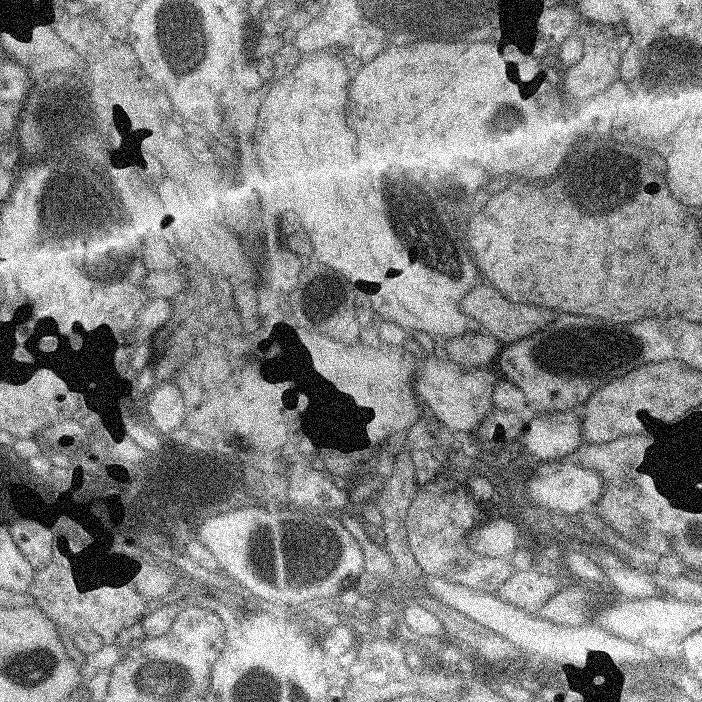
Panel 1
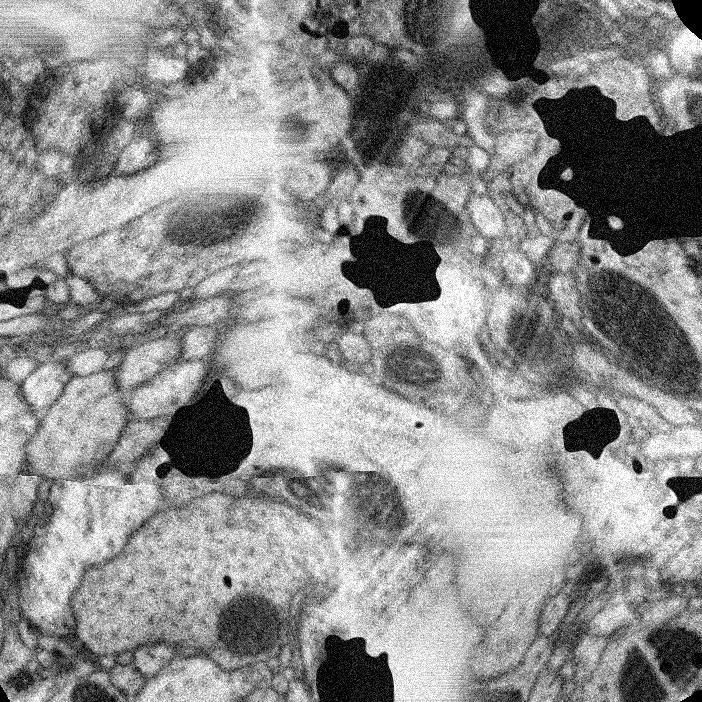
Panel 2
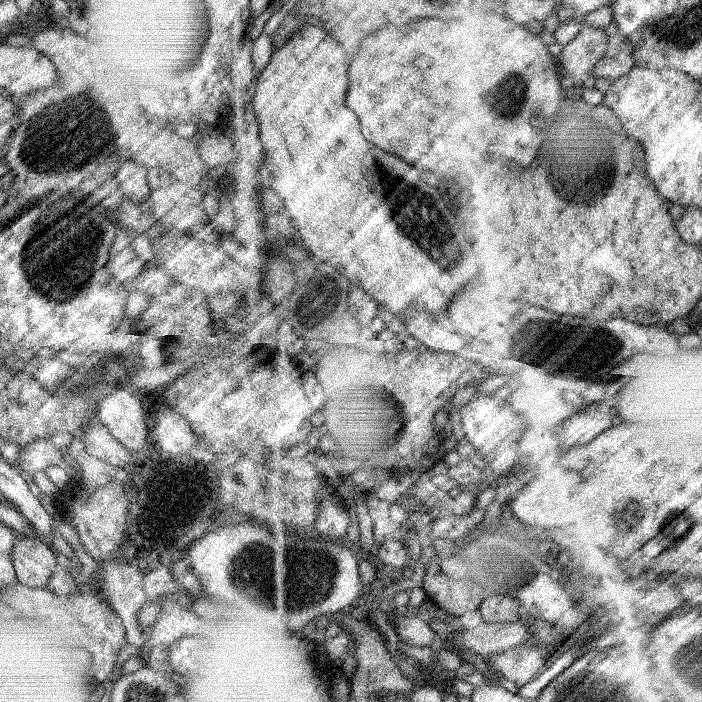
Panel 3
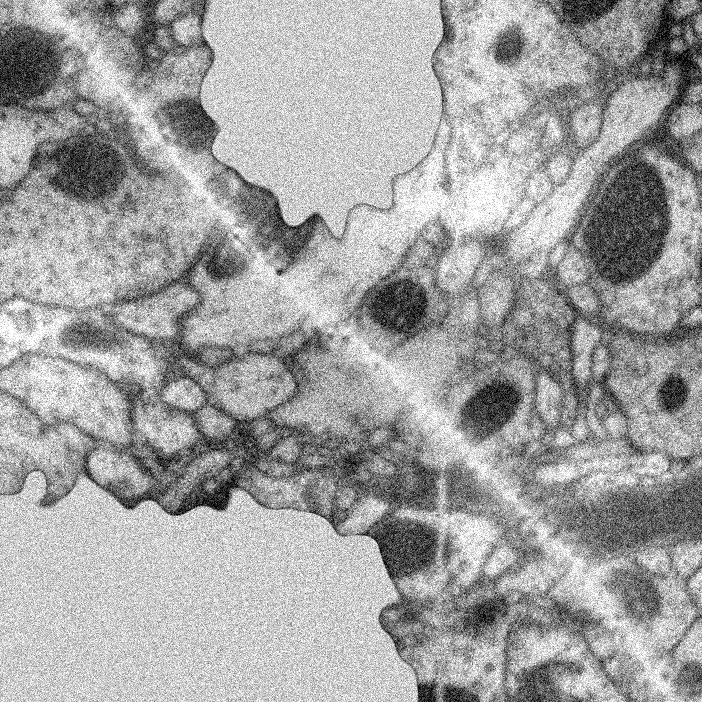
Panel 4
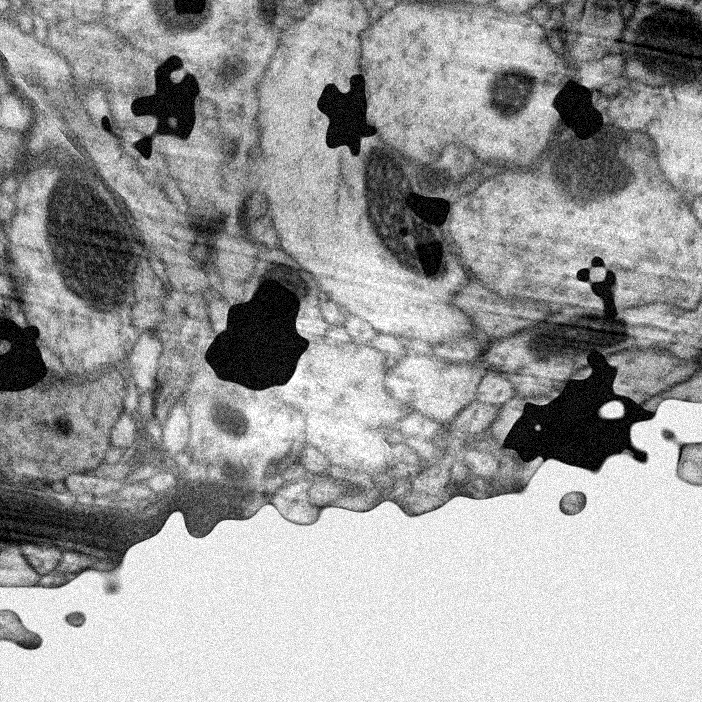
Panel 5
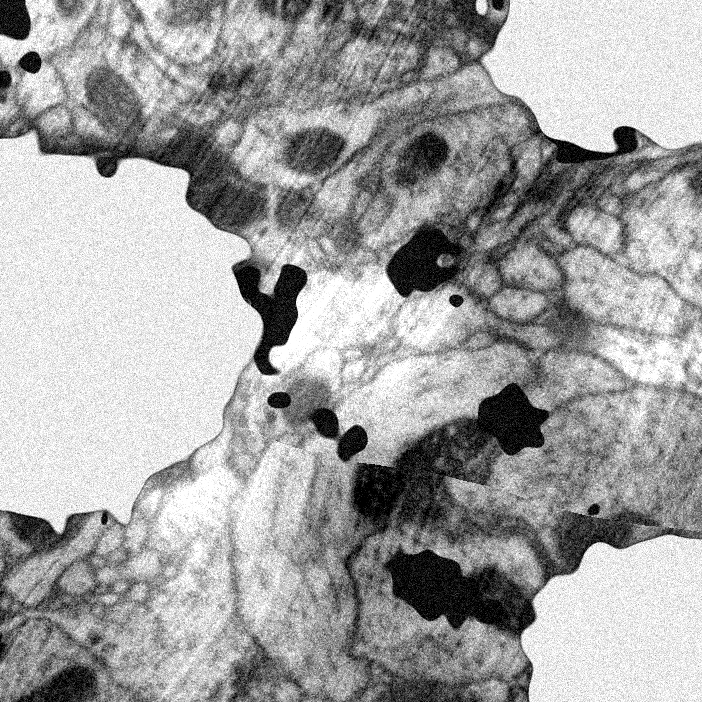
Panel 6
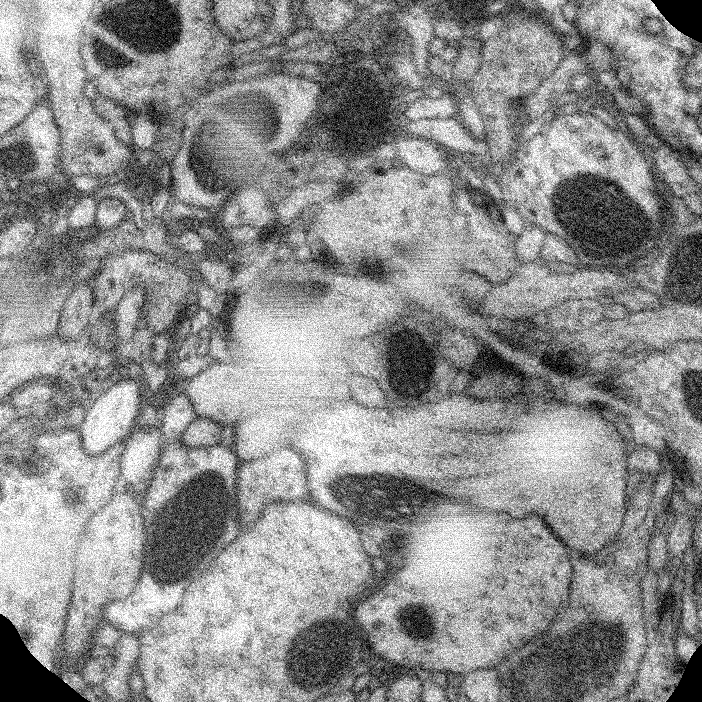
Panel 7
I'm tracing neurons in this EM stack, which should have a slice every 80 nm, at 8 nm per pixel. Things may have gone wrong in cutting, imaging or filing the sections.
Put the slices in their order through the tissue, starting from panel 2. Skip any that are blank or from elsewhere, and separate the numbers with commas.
2, 6, 4, 5, 1, 7, 3

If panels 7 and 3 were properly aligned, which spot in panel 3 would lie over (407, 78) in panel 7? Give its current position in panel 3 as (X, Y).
(115, 497)

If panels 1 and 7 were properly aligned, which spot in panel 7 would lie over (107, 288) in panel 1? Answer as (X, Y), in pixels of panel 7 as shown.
(554, 193)

